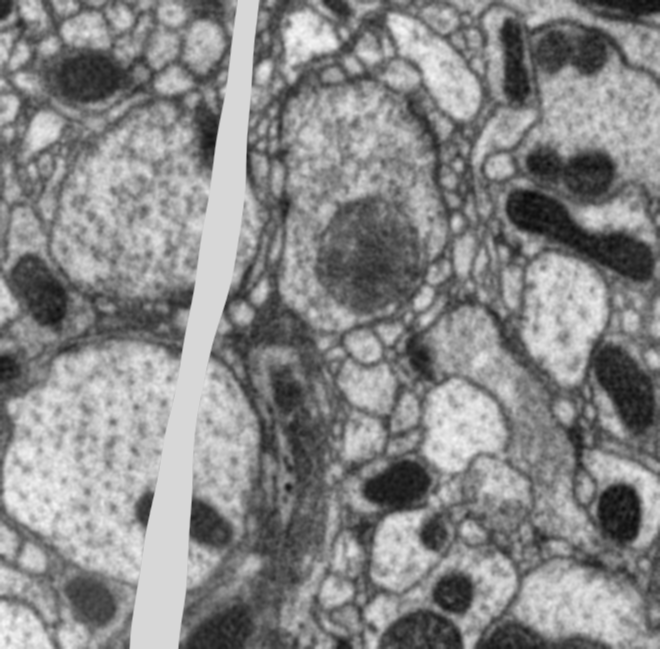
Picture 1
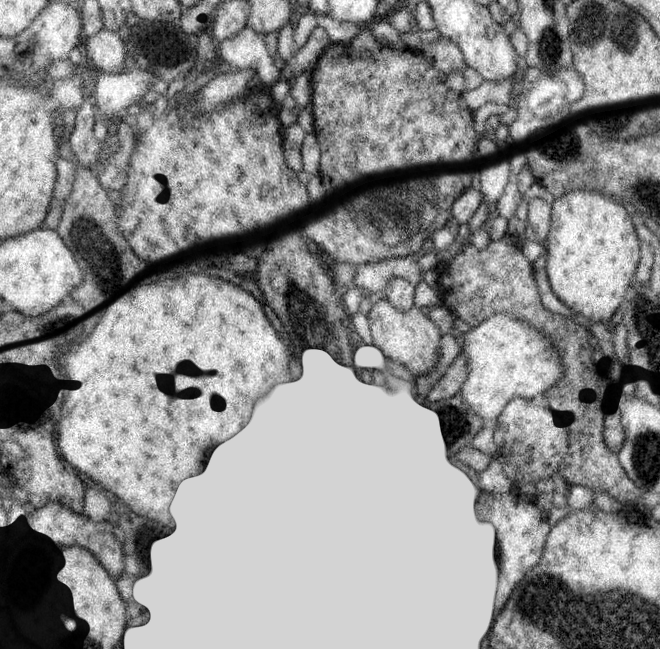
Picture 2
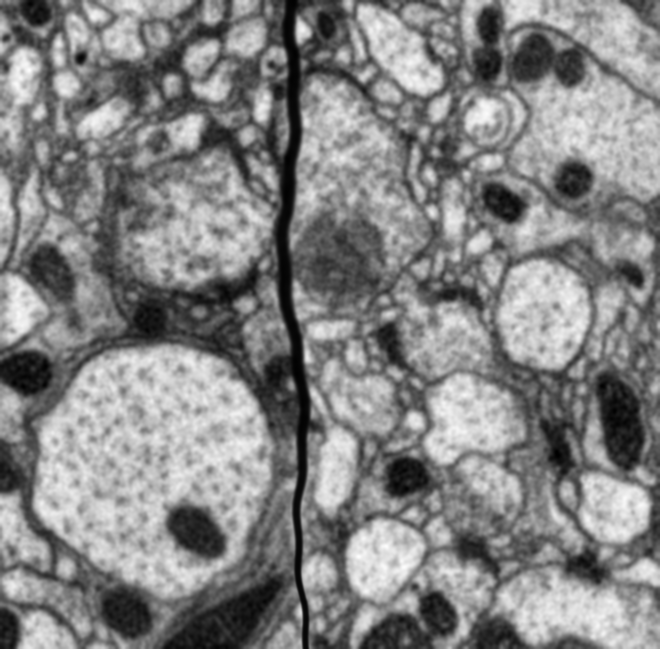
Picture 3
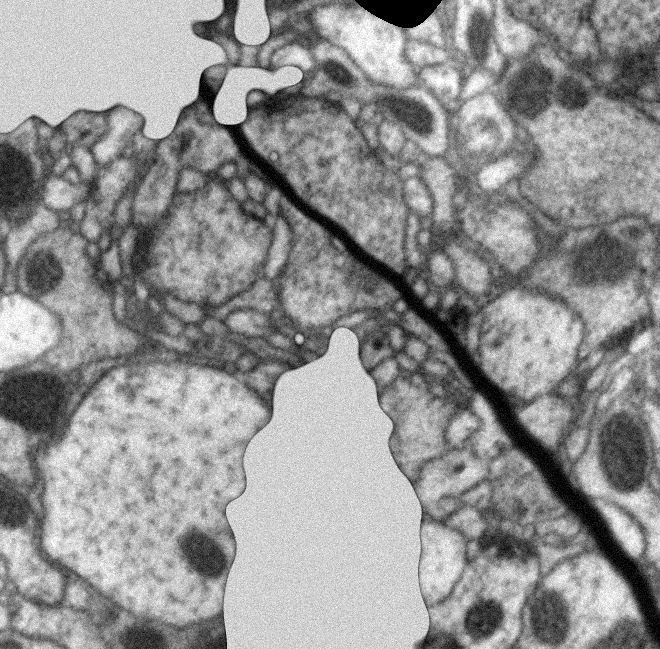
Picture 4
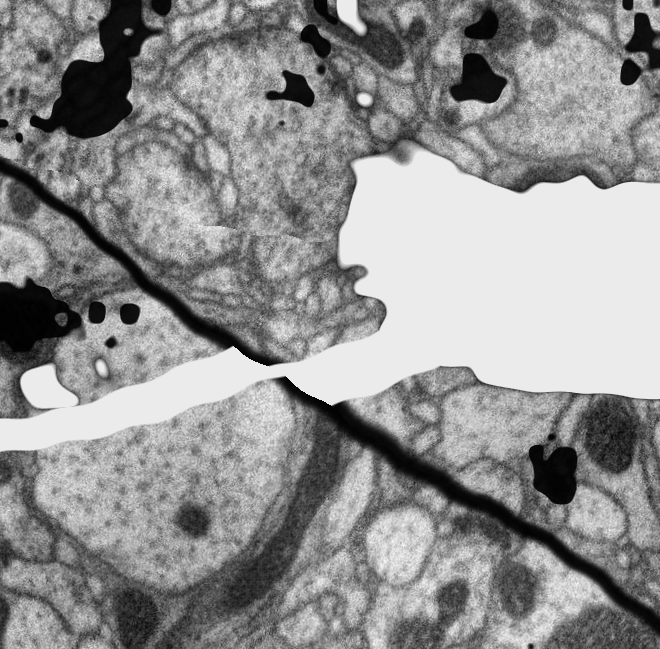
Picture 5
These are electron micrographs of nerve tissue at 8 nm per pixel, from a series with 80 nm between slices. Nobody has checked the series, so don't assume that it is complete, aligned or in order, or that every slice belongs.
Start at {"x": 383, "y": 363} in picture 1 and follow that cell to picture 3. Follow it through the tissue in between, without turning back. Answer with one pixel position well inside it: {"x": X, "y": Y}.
{"x": 367, "y": 404}

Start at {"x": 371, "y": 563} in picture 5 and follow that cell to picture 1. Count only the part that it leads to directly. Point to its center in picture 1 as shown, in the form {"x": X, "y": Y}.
{"x": 405, "y": 544}

